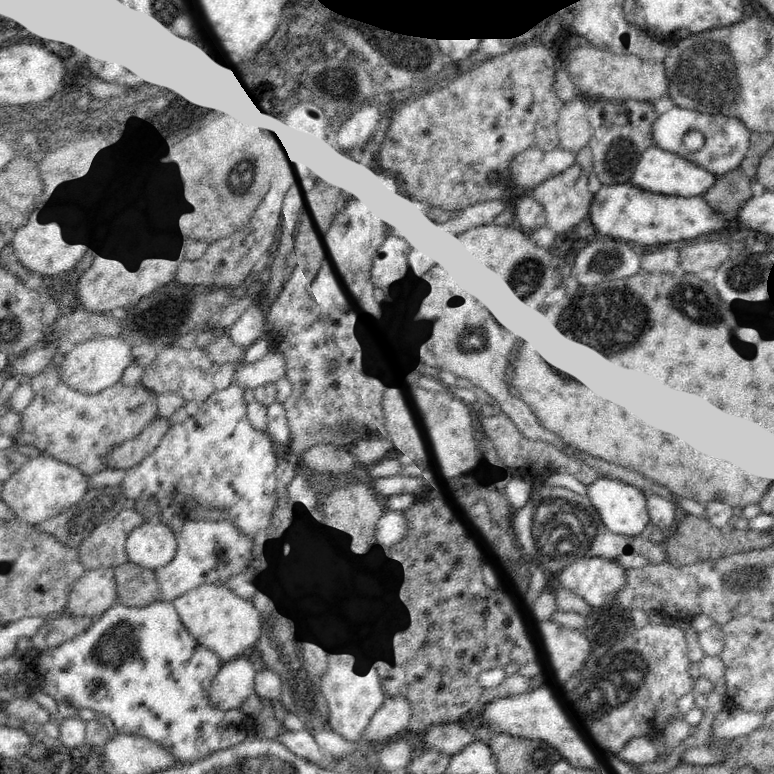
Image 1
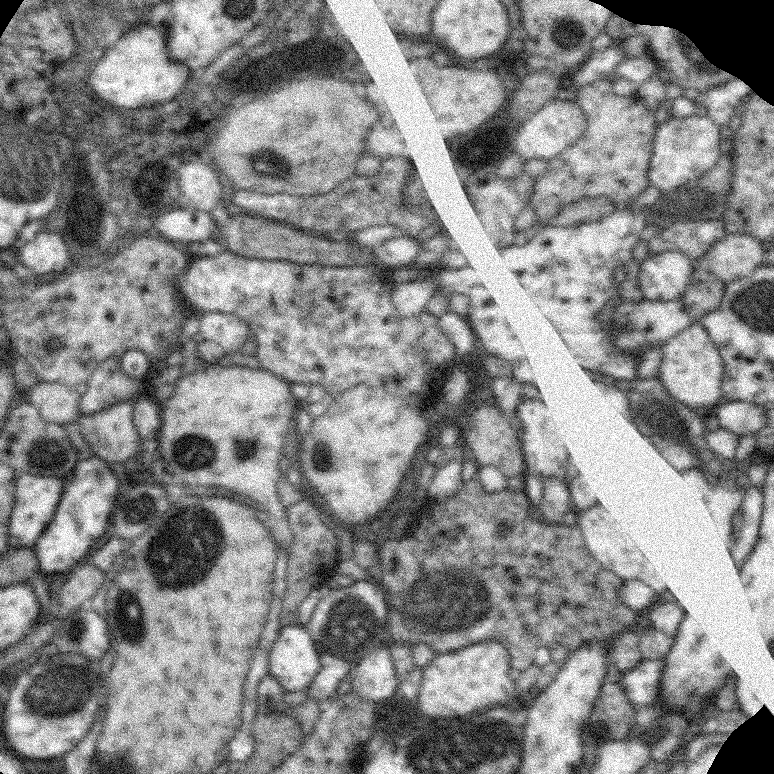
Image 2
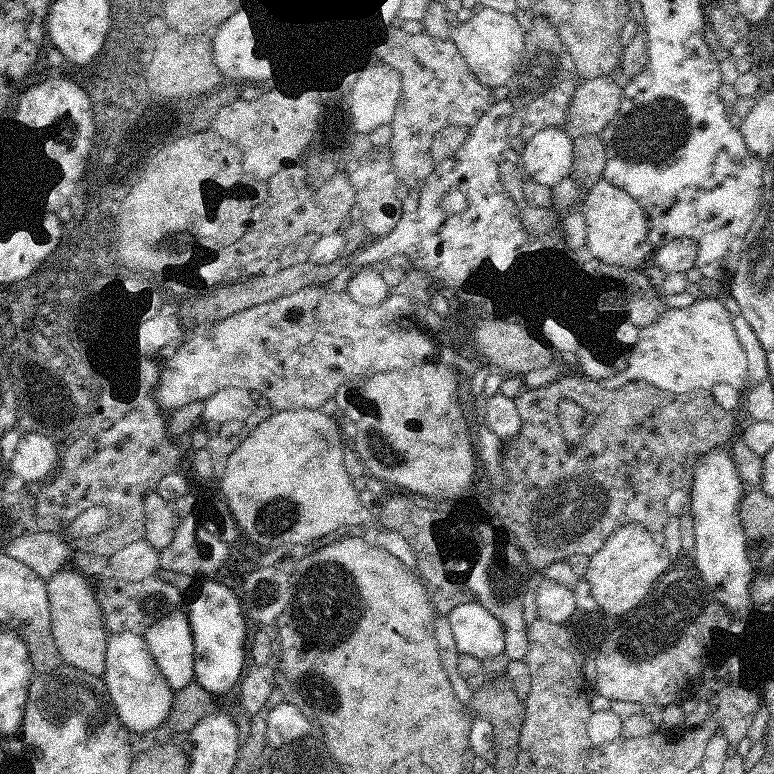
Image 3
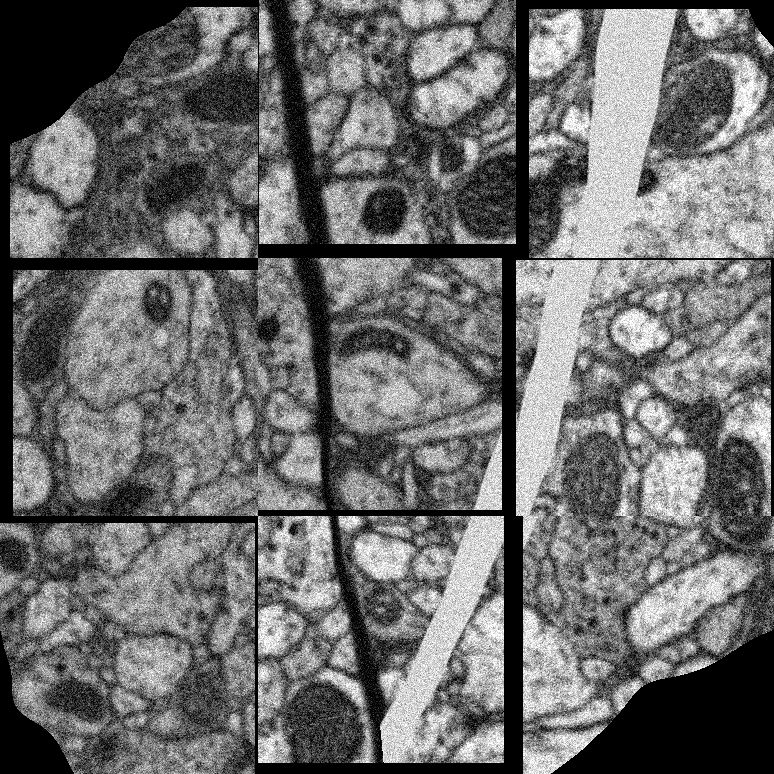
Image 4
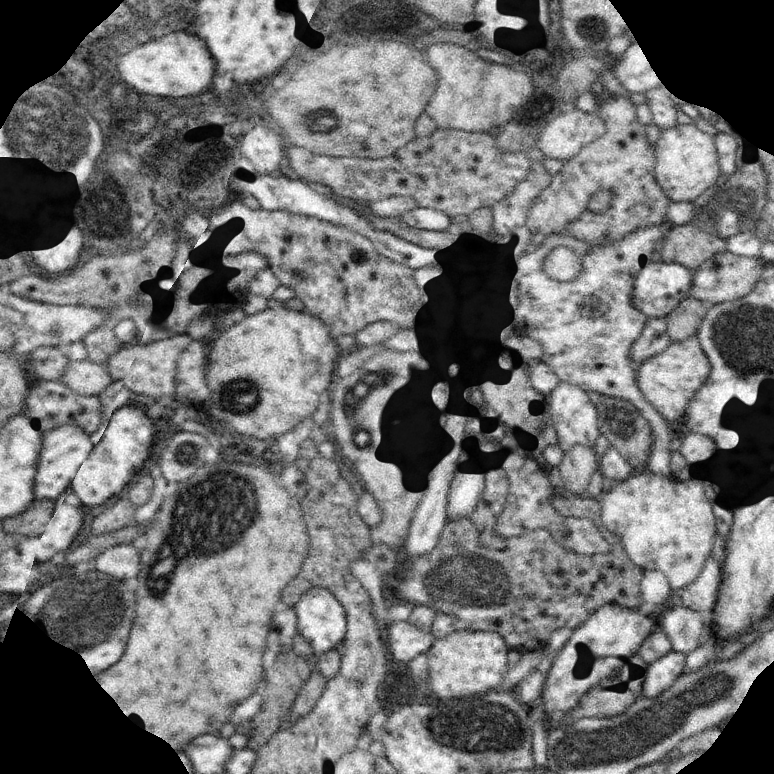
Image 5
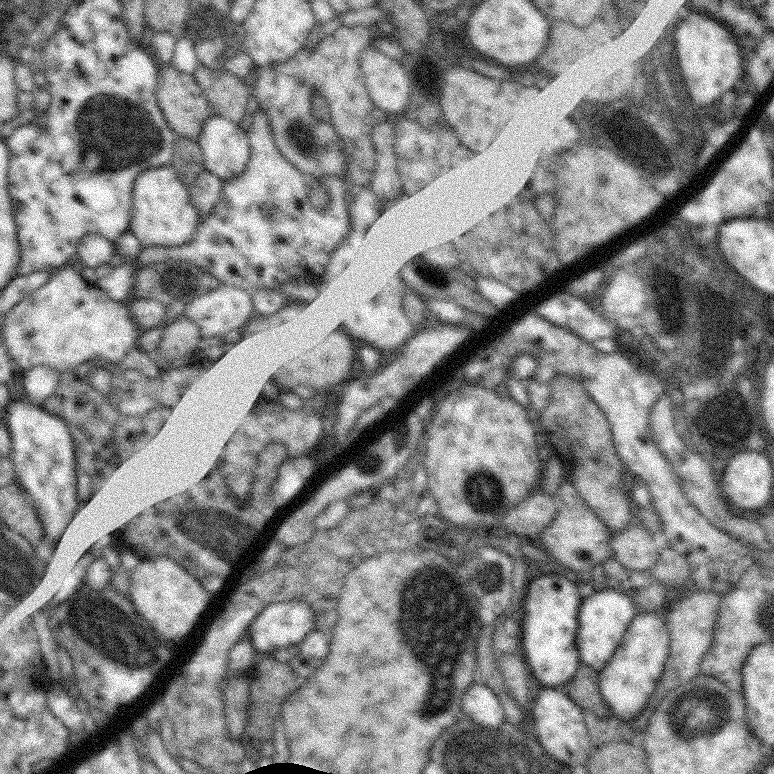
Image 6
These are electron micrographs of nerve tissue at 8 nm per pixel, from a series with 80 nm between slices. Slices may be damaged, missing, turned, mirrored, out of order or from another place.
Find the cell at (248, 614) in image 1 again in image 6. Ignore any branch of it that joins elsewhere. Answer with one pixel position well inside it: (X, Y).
(161, 216)

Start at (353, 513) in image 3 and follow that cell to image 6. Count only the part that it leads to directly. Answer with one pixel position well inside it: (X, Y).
(479, 459)

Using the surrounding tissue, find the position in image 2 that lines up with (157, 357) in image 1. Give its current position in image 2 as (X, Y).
(505, 179)

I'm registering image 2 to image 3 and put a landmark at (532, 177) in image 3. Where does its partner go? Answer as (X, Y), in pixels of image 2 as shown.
(638, 283)

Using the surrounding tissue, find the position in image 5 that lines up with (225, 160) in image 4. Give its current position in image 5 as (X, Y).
(167, 209)

